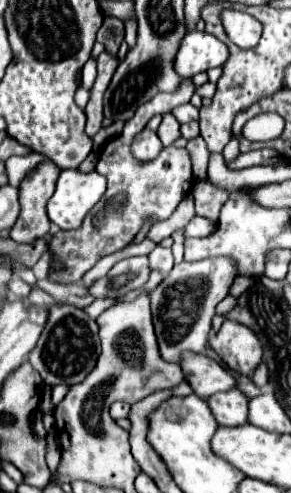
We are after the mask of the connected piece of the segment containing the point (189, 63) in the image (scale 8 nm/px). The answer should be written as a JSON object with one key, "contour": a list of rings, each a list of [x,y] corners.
{"contour":[[[190,31],[184,35],[184,41],[180,41],[180,51],[176,53],[176,73],[192,77],[212,67],[222,67],[226,59],[228,49],[214,35],[206,31]]]}

